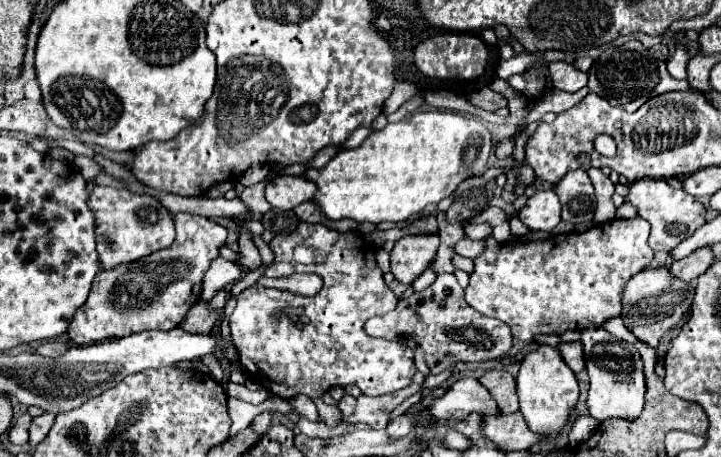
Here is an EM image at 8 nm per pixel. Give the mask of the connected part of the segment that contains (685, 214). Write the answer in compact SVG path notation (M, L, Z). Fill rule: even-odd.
M643 178L631 186L627 198L639 210L639 216L651 224L649 246L655 252L671 252L679 242L689 238L699 226L705 224L705 206L685 190L671 188L665 180Z

